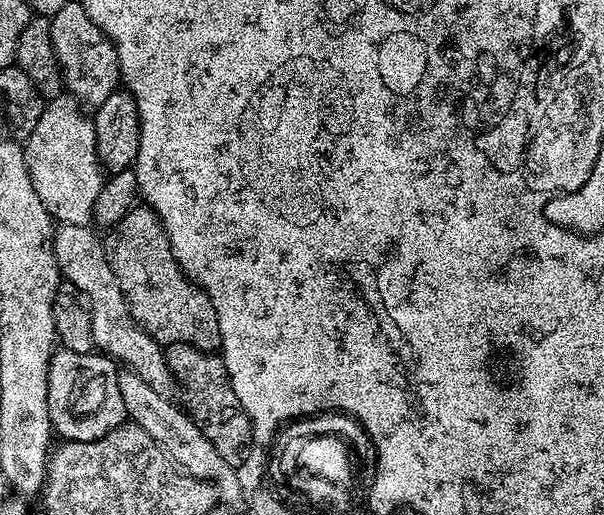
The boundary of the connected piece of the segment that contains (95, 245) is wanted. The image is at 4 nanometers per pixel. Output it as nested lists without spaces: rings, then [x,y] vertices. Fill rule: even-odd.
[[[59,225],[53,231],[55,260],[60,276],[72,283],[76,291],[83,296],[87,310],[91,312],[93,341],[100,352],[114,359],[116,364],[132,371],[145,385],[150,385],[161,397],[174,400],[180,394],[179,382],[173,377],[165,361],[164,344],[159,343],[129,313],[129,305],[117,285],[117,277],[107,260],[107,250],[103,248],[103,239],[91,232],[90,226]]]

